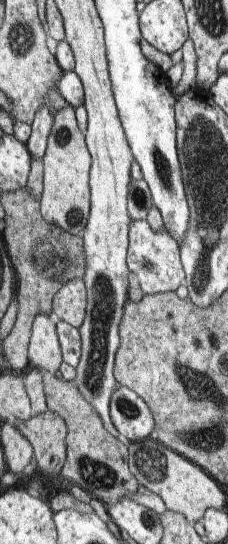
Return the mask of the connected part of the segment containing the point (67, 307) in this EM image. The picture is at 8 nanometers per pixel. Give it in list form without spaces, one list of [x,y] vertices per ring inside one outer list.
[[[83,278],[69,281],[53,297],[53,317],[79,328],[84,323],[87,306],[87,289]]]

